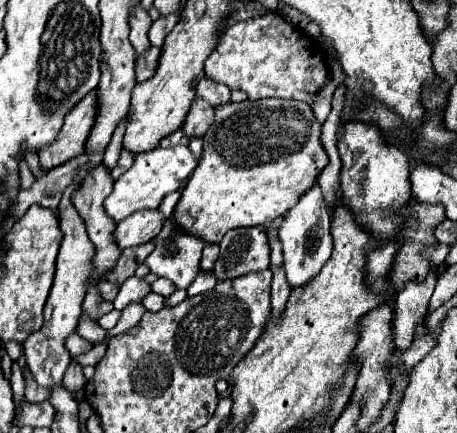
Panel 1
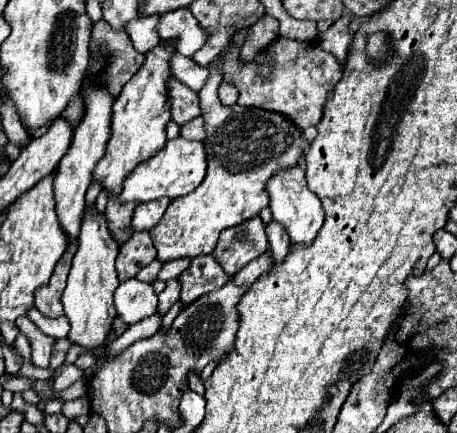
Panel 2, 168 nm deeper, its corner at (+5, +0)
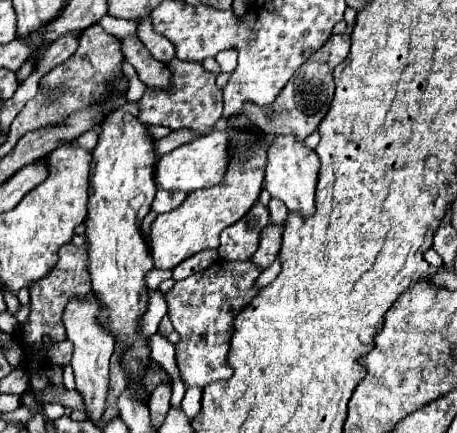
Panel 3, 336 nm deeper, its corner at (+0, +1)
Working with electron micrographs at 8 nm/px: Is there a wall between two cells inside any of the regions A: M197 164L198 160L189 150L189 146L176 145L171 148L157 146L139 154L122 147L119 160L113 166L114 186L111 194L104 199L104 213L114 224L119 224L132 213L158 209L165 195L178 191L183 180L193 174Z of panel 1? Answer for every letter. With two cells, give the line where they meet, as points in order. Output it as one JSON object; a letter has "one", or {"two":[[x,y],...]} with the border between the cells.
{"A":{"two":[[136,154],[133,163],[114,180]]}}

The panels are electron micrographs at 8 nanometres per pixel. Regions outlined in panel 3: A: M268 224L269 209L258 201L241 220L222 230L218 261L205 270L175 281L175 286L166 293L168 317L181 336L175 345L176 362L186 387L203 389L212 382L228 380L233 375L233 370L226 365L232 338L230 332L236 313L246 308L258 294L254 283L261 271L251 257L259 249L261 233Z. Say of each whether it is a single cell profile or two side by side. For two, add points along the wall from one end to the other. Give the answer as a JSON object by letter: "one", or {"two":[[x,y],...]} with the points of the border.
{"A":{"two":[[219,259],[227,261],[250,260]]}}

